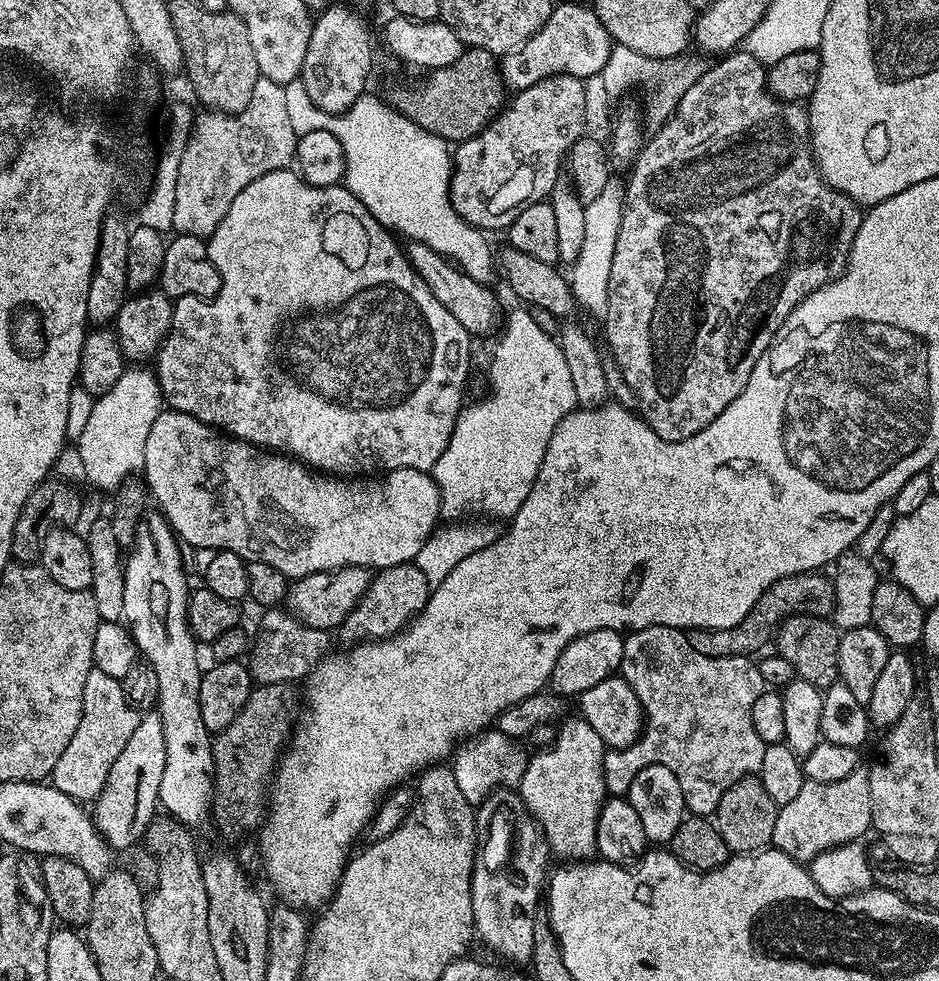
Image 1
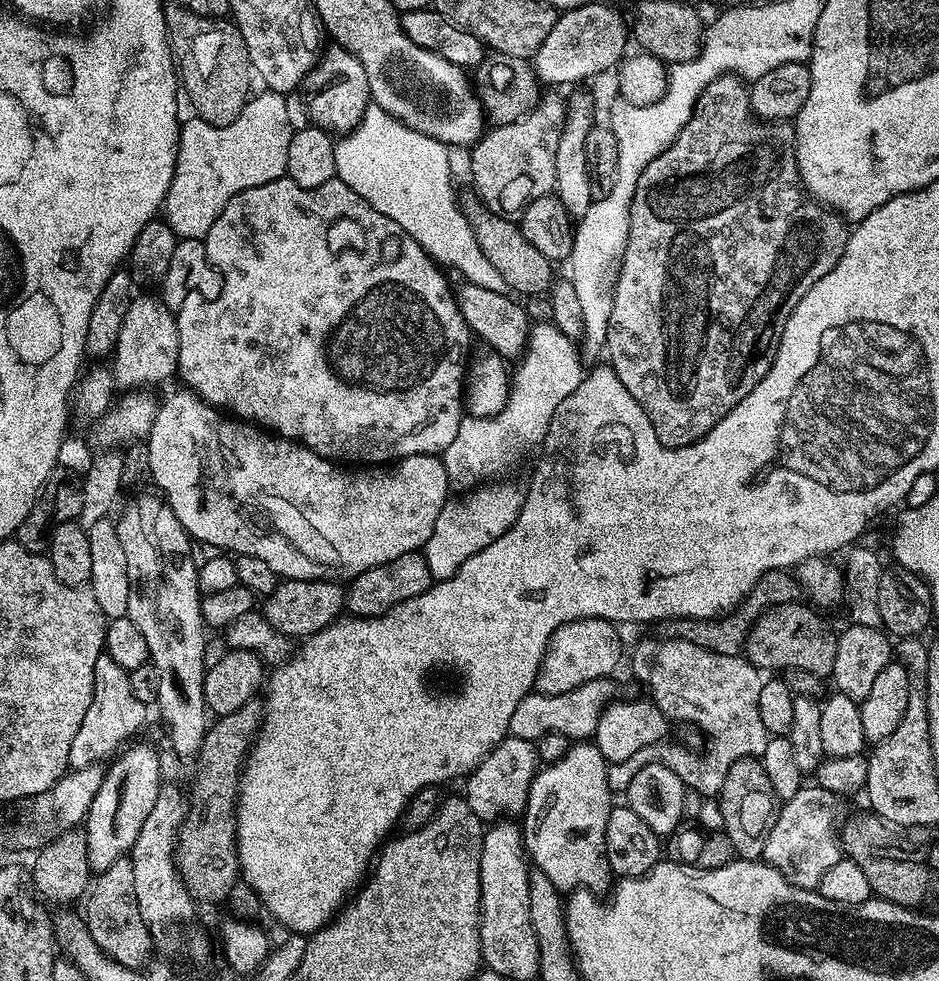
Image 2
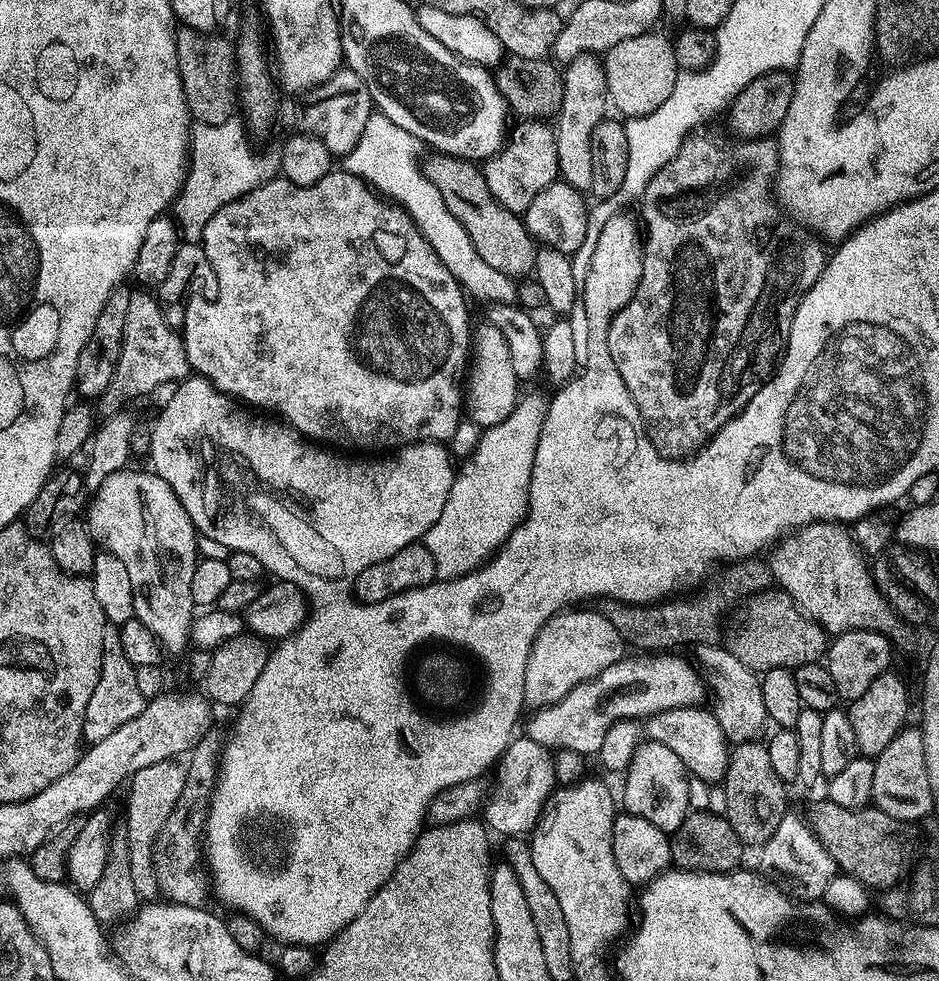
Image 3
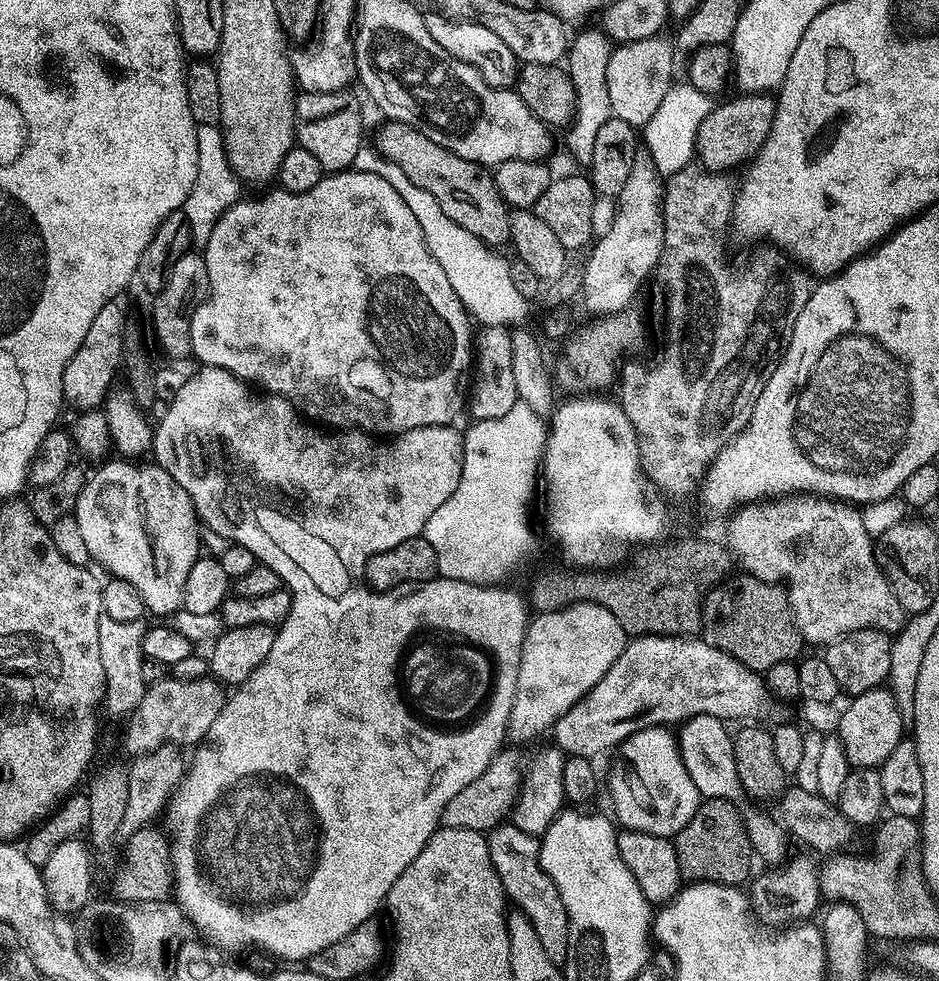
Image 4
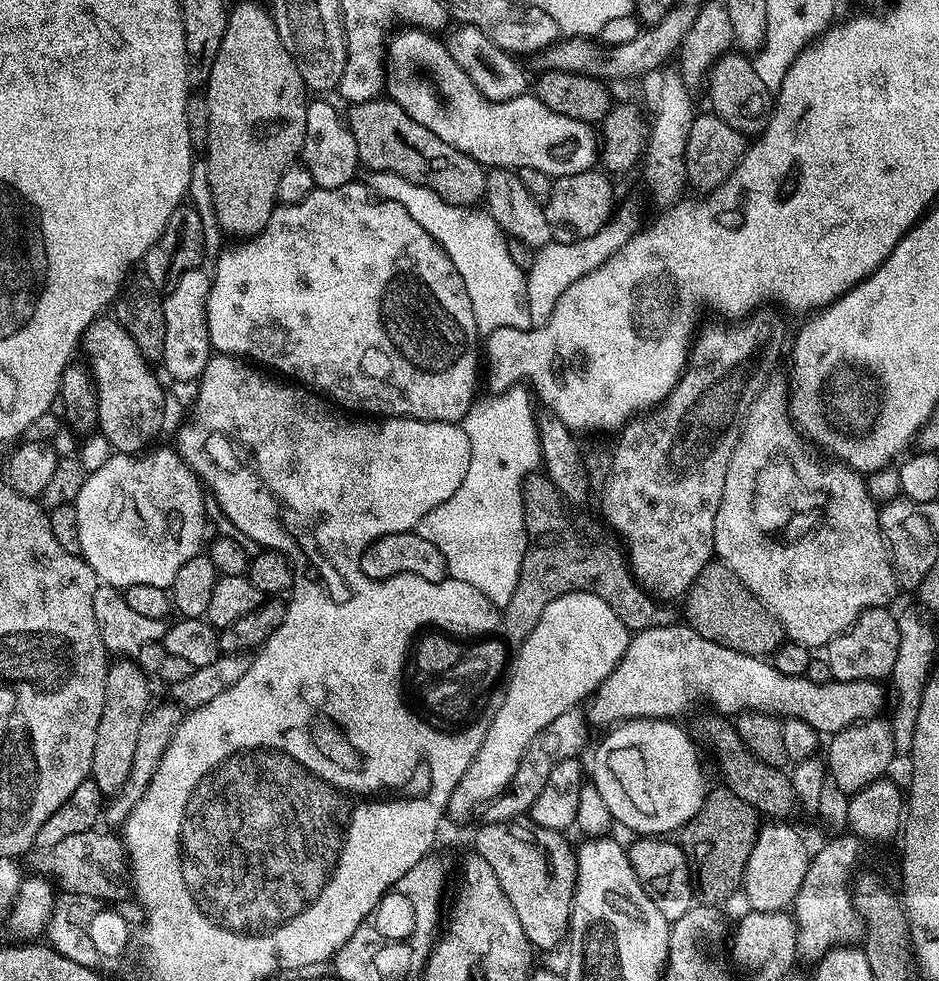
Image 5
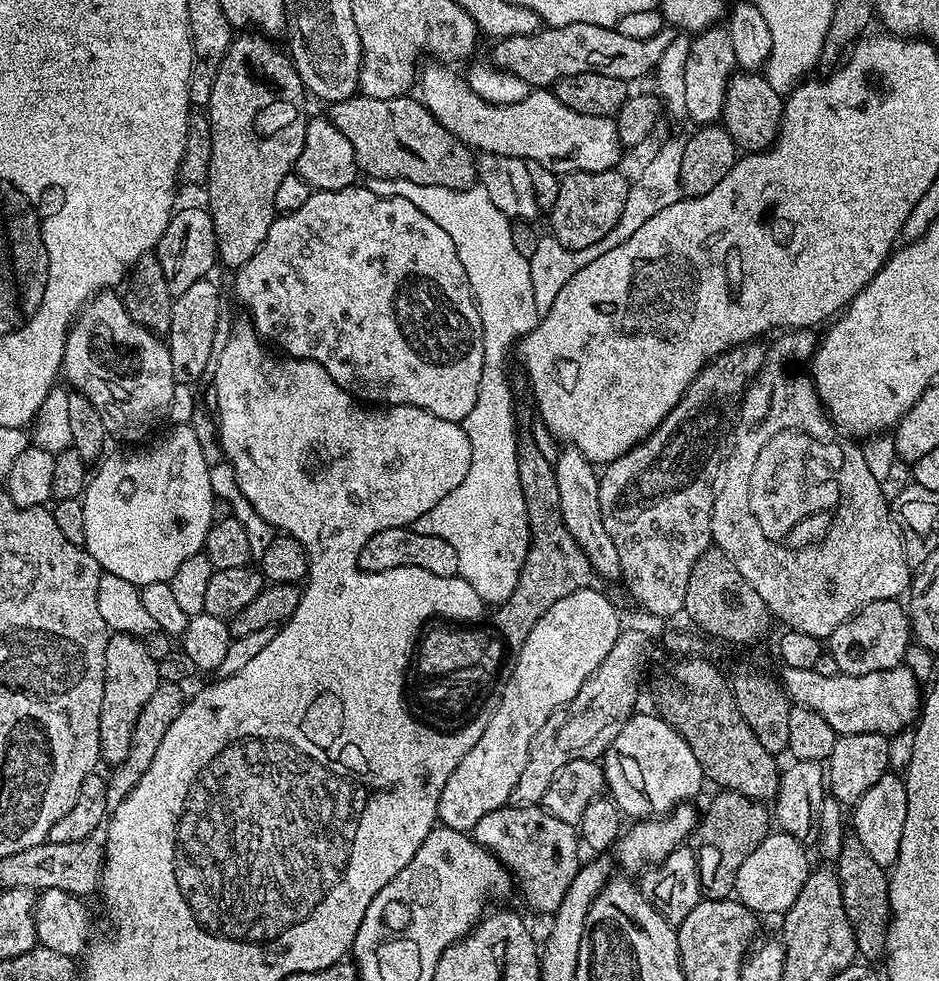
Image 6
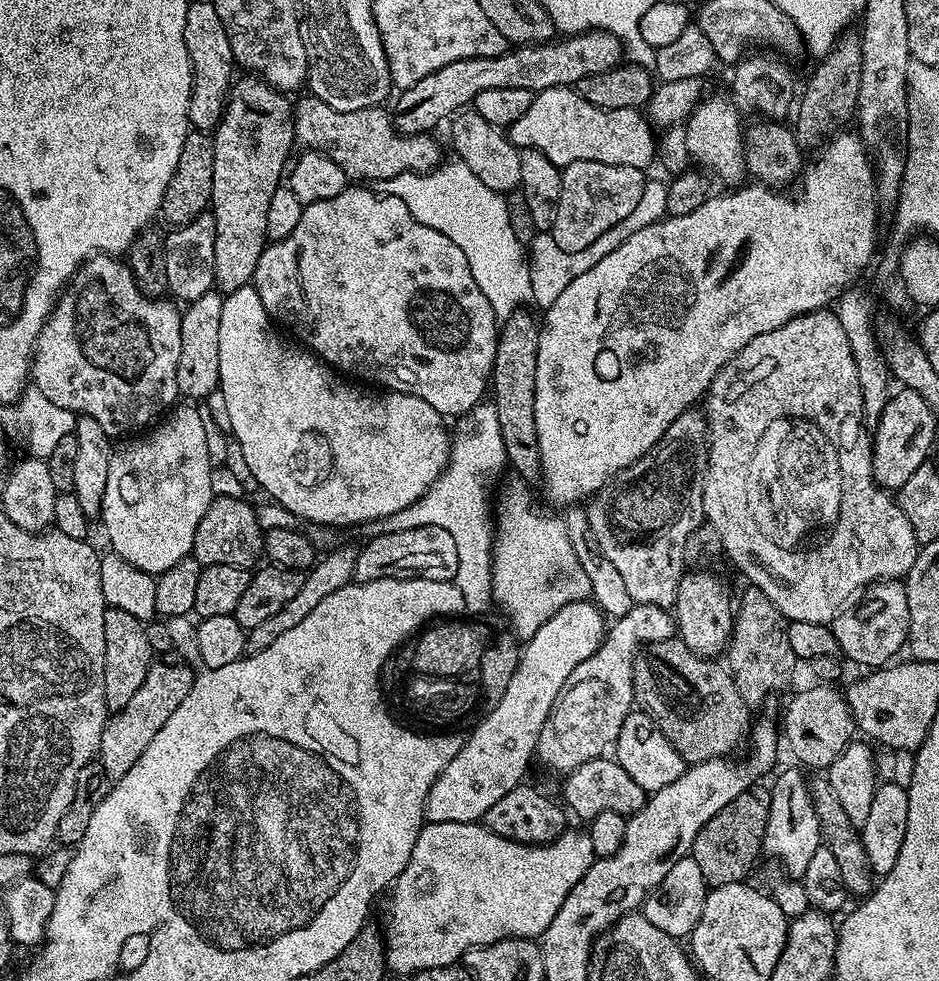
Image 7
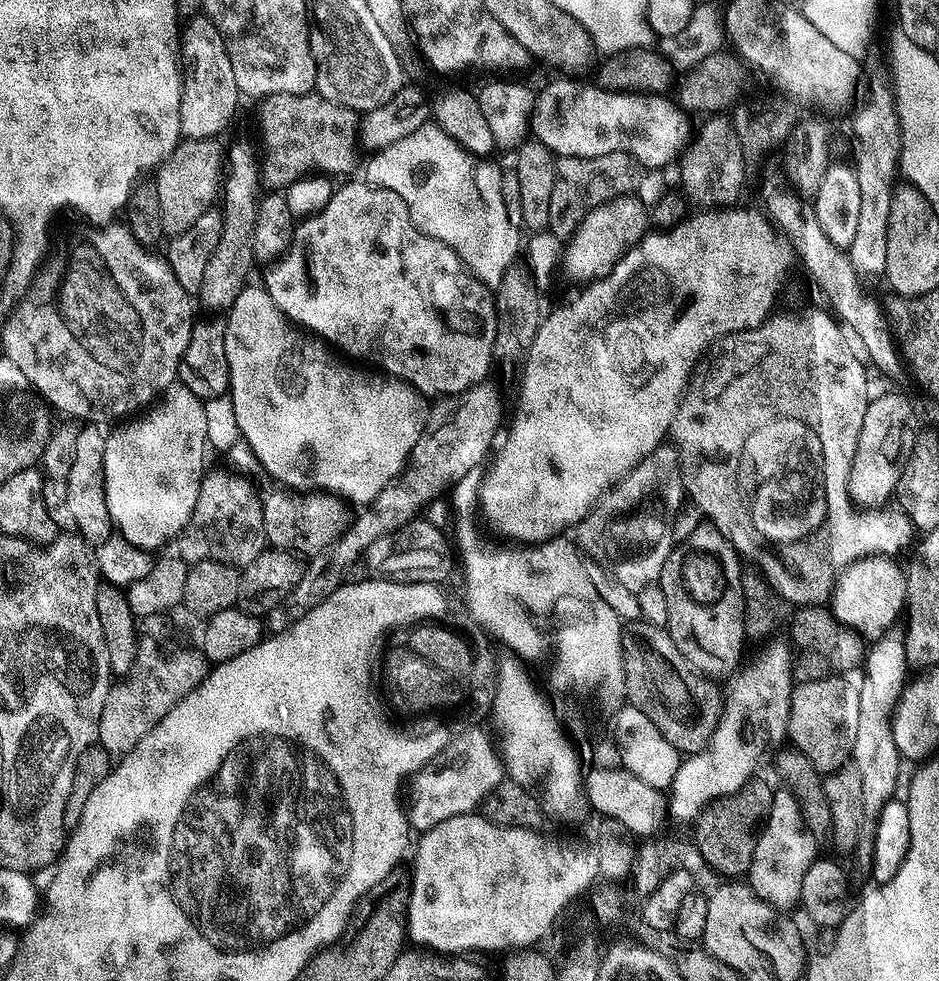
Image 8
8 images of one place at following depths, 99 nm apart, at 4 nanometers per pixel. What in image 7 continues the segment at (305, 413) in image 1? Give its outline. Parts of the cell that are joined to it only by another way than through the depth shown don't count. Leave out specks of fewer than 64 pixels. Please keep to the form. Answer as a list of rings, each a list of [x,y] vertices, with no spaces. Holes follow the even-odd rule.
[[[349,186],[343,188],[334,198],[305,204],[302,218],[298,218],[298,226],[294,226],[291,234],[281,240],[273,240],[265,247],[262,258],[258,258],[256,272],[252,275],[252,284],[258,290],[258,298],[262,298],[262,306],[273,321],[280,323],[281,320],[286,327],[296,328],[297,334],[301,336],[299,339],[325,364],[345,377],[355,378],[357,381],[369,380],[372,384],[381,384],[381,389],[422,398],[422,402],[434,406],[434,410],[438,410],[445,418],[463,418],[475,404],[485,399],[490,388],[498,335],[498,321],[494,310],[490,302],[486,302],[486,294],[478,290],[478,282],[474,282],[474,274],[470,274],[470,262],[466,262],[466,254],[462,254],[462,250],[458,250],[458,246],[454,246],[454,242],[450,242],[446,234],[438,234],[438,230],[422,226],[422,222],[415,220],[400,200],[381,200],[379,191],[361,192],[358,188],[361,187]]]

